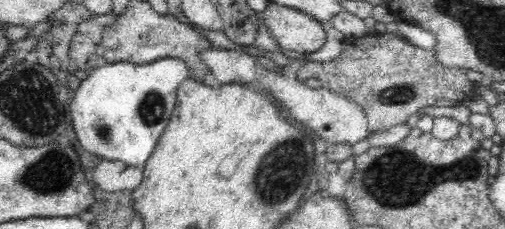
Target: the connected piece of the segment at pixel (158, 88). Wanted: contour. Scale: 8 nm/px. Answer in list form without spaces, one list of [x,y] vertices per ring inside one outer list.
[[[177,57],[141,65],[106,62],[93,68],[70,98],[71,123],[81,146],[102,159],[121,161],[143,170],[160,134],[169,124],[178,86],[189,74],[186,62]]]

